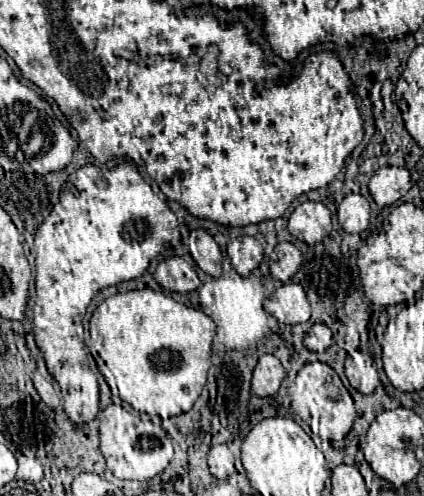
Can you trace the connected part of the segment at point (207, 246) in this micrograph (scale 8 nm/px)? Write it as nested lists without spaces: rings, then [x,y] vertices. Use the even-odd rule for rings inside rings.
[[[194,230],[190,234],[188,242],[190,256],[198,264],[198,268],[210,276],[220,276],[222,274],[222,252],[220,246],[214,242],[214,238],[206,230]]]

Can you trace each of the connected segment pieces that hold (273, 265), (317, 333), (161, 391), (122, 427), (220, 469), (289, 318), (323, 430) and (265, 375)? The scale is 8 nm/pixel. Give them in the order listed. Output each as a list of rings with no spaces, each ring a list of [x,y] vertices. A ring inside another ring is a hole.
[[[280,242],[268,260],[270,274],[276,280],[288,282],[298,272],[300,262],[302,262],[302,252],[292,242]]]
[[[314,324],[304,334],[304,346],[316,354],[322,354],[326,348],[332,346],[332,332],[326,324]]]
[[[152,288],[130,290],[124,294],[116,294],[106,298],[94,310],[90,318],[89,349],[95,359],[99,371],[104,376],[111,393],[117,393],[126,404],[130,404],[138,412],[156,414],[161,420],[167,420],[176,414],[188,412],[196,398],[200,396],[206,384],[212,338],[216,334],[216,324],[202,310],[190,308],[186,304],[176,302],[174,298],[154,292]]]
[[[110,404],[100,412],[100,450],[106,458],[108,468],[114,472],[116,478],[122,480],[150,480],[160,474],[172,460],[172,440],[154,422],[144,422],[146,418],[134,416],[132,412],[124,410],[122,406]]]
[[[224,444],[212,446],[208,452],[208,466],[216,478],[226,480],[234,472],[234,454]]]
[[[284,284],[264,302],[264,310],[282,324],[302,324],[310,318],[310,304],[300,284]]]
[[[308,362],[304,368],[298,372],[296,380],[288,386],[288,394],[292,400],[292,410],[306,422],[312,424],[314,418],[318,418],[318,434],[322,442],[332,442],[332,440],[342,440],[356,418],[354,410],[354,400],[338,374],[324,362]]]
[[[262,354],[258,358],[258,364],[254,368],[252,376],[252,392],[260,398],[272,396],[278,392],[282,380],[286,376],[286,370],[282,368],[280,360],[272,354]]]

